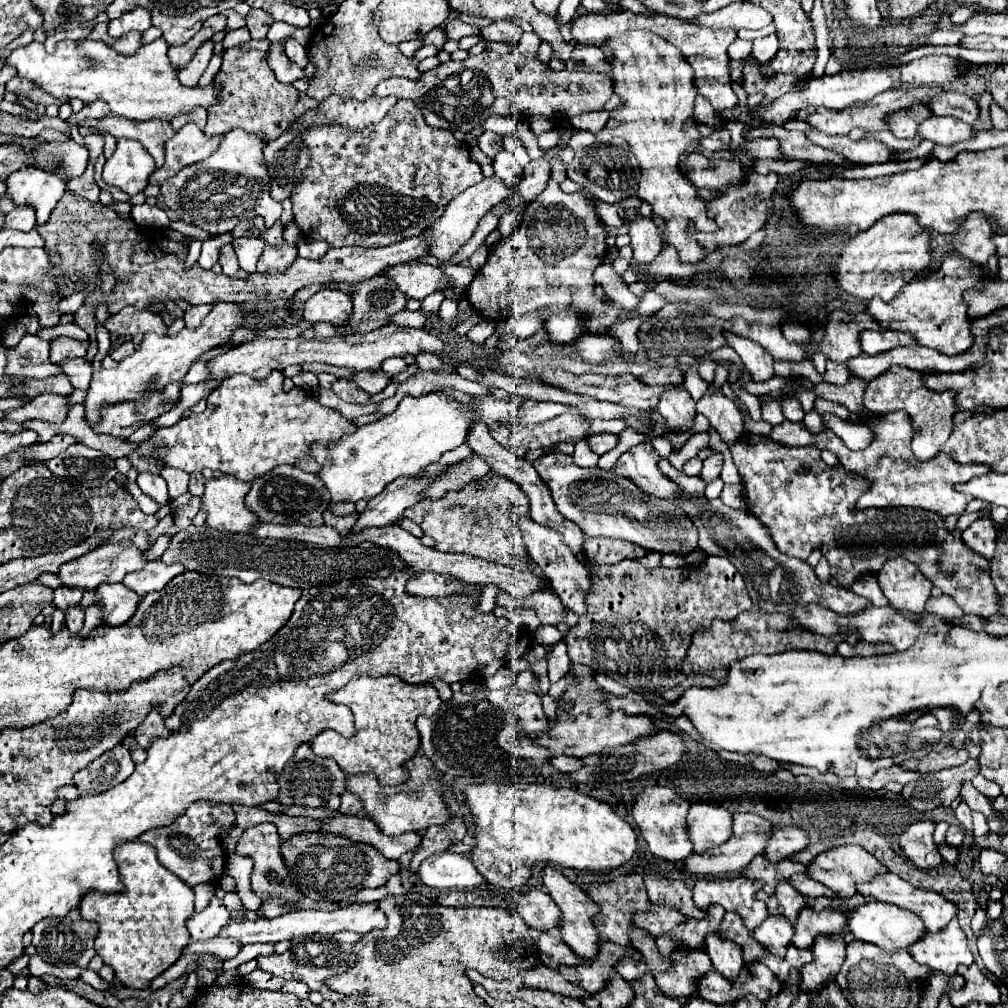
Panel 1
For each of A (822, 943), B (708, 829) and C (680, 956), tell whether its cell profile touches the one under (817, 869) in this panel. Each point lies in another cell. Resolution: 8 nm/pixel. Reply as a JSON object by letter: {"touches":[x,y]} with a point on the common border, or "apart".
{"A":"apart","B":"apart","C":"apart"}

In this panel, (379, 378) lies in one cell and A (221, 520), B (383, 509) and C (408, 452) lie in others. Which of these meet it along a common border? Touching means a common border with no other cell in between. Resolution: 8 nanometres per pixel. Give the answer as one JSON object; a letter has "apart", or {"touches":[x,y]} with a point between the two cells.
{"A":"apart","B":"apart","C":"apart"}

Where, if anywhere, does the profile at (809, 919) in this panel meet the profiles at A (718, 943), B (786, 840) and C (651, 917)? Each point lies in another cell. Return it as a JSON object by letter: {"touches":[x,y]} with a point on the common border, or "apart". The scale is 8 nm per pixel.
{"A":"apart","B":"apart","C":"apart"}

